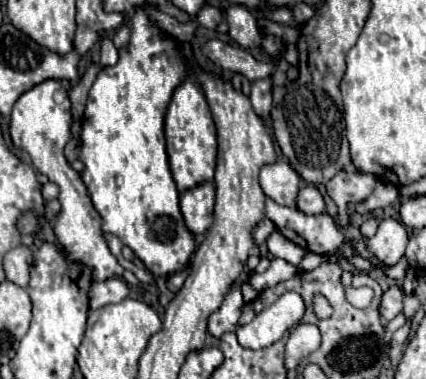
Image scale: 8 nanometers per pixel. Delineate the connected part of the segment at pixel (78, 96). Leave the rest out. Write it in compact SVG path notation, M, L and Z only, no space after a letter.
M91 65L80 78L80 82L69 93L71 114L74 120L81 120L84 115L88 92L100 71L99 65Z

